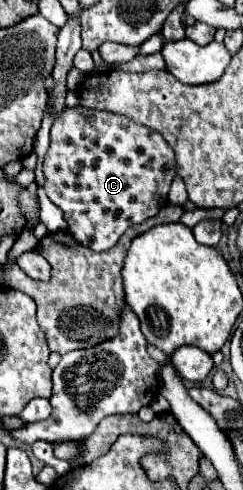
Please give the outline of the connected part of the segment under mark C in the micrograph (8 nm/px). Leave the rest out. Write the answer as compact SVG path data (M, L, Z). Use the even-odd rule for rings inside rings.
M66 108L50 130L50 148L44 156L44 188L48 198L64 212L64 220L68 224L68 232L82 246L102 252L110 250L120 236L132 224L140 224L160 212L168 204L168 190L176 176L176 156L170 144L152 128L132 122L126 116L108 112L108 110L92 110L92 108Z

